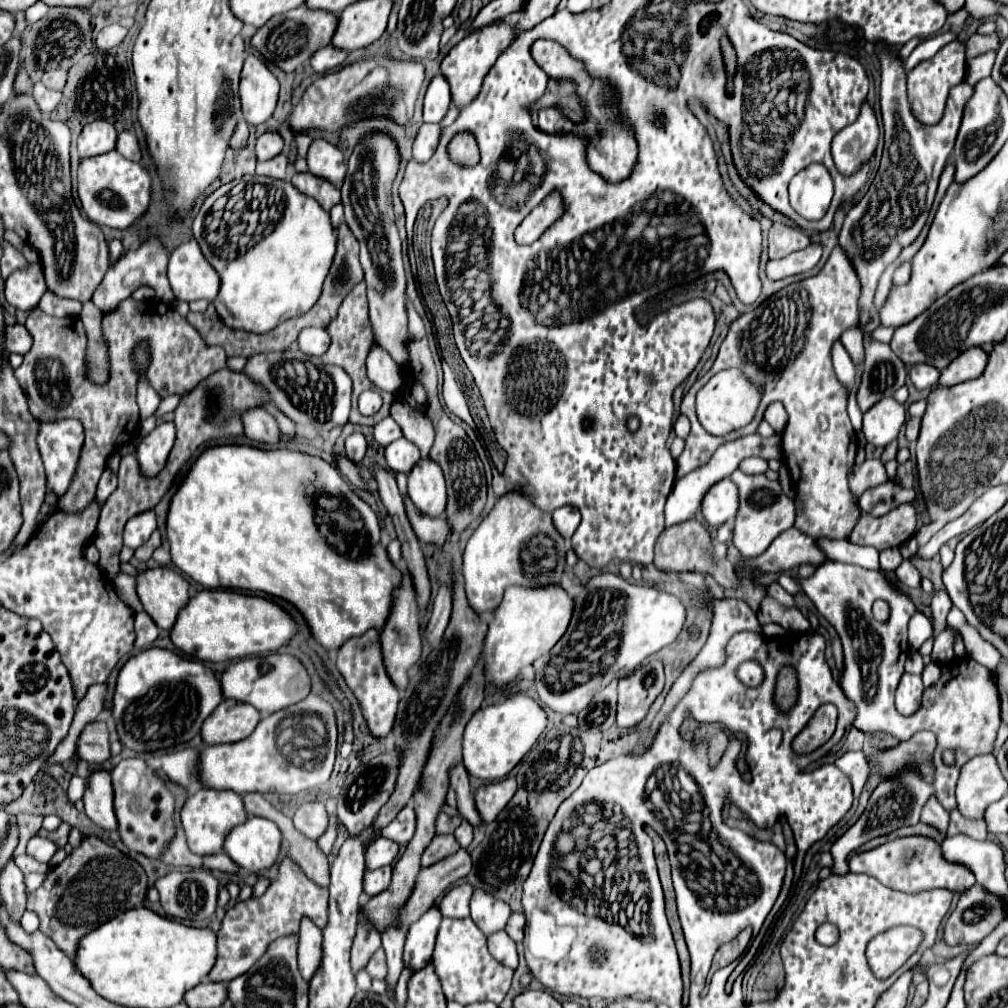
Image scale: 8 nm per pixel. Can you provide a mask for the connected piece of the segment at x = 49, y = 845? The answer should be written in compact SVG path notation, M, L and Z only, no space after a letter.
M31 837L27 843L27 855L35 857L37 861L43 861L43 863L49 863L49 859L53 857L55 851L57 851L55 843L49 839L43 839L43 837Z

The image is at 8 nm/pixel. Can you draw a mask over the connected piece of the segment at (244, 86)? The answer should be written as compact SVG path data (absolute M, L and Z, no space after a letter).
M253 53L247 55L239 87L245 121L255 125L267 121L277 105L277 93L279 93L279 81L267 69L263 59L259 59Z

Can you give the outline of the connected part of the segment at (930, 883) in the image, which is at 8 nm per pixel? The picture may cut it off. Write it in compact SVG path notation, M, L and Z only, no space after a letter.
M909 835L909 837L899 837L893 841L887 841L871 851L857 853L849 859L849 869L853 873L865 873L875 877L879 883L883 883L889 889L897 889L903 893L917 893L933 887L947 887L955 893L965 891L975 883L975 877L971 869L959 863L949 863L943 853L941 853L941 843L937 843L931 837L923 835Z

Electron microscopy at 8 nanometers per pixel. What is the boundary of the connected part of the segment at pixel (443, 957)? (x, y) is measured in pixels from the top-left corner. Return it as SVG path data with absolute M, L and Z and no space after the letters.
M443 919L437 935L437 945L431 959L439 983L447 1001L457 1001L461 1005L471 1005L475 1001L493 1001L501 1003L511 987L513 969L497 963L487 951L485 935L481 935L479 927L467 919Z

